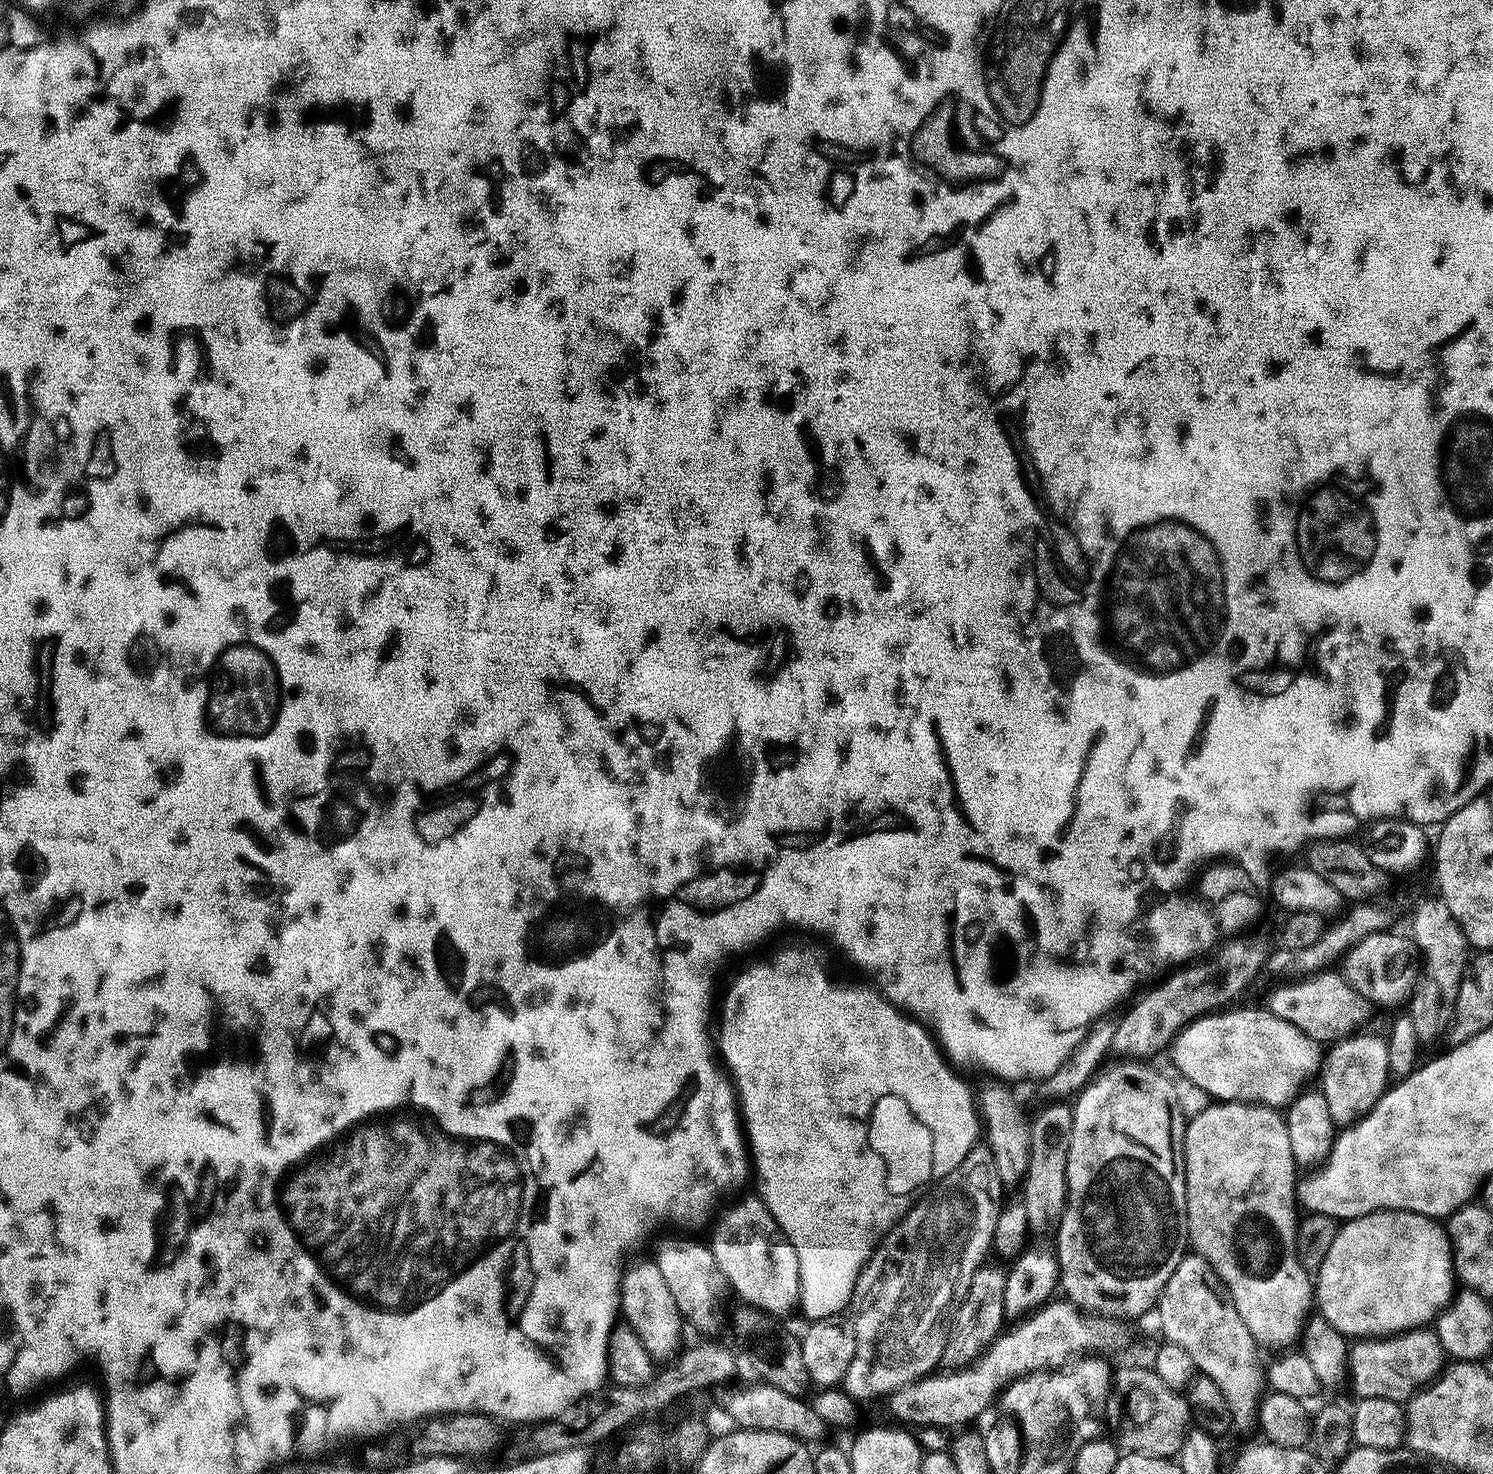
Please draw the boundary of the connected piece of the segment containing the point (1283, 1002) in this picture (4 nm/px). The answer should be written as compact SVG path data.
M1325 970L1303 980L1277 984L1280 985L1269 994L1266 1001L1268 1011L1274 1013L1277 1021L1285 1020L1298 1026L1300 1032L1305 1032L1315 1040L1332 1042L1343 1038L1359 1029L1363 1025L1360 1023L1368 1016L1369 1001L1358 990L1351 988L1339 971Z

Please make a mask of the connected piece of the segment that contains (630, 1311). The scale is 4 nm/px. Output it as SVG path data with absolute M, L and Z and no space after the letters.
M651 1259L640 1260L623 1269L620 1277L620 1312L627 1327L638 1334L638 1342L646 1346L653 1361L668 1362L681 1351L680 1331L686 1327L686 1321L680 1315L674 1297L662 1278L662 1270Z

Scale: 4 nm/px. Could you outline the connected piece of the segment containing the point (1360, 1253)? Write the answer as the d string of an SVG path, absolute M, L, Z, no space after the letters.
M1371 1212L1337 1227L1326 1258L1314 1272L1314 1304L1346 1338L1394 1336L1435 1321L1453 1299L1452 1284L1452 1250L1439 1219L1413 1212Z

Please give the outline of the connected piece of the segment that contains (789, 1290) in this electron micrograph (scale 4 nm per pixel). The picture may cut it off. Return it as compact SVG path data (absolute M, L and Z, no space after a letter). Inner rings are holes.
M751 1195L730 1205L717 1218L710 1239L714 1262L718 1262L718 1270L722 1270L727 1287L731 1291L733 1288L745 1305L784 1318L787 1312L797 1311L800 1303L798 1254L794 1254L794 1246L790 1246L759 1195Z

